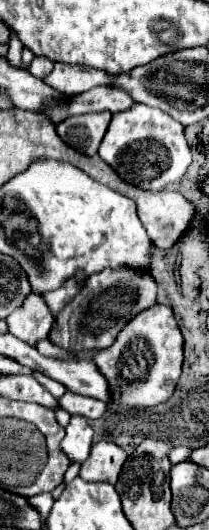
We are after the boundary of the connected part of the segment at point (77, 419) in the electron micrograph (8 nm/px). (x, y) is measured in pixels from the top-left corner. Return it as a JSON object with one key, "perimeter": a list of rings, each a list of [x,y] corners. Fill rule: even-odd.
{"perimeter":[[[73,415],[65,431],[67,435],[61,441],[61,449],[69,455],[71,461],[85,461],[89,457],[89,449],[93,441],[93,429],[89,421],[81,415]]]}

